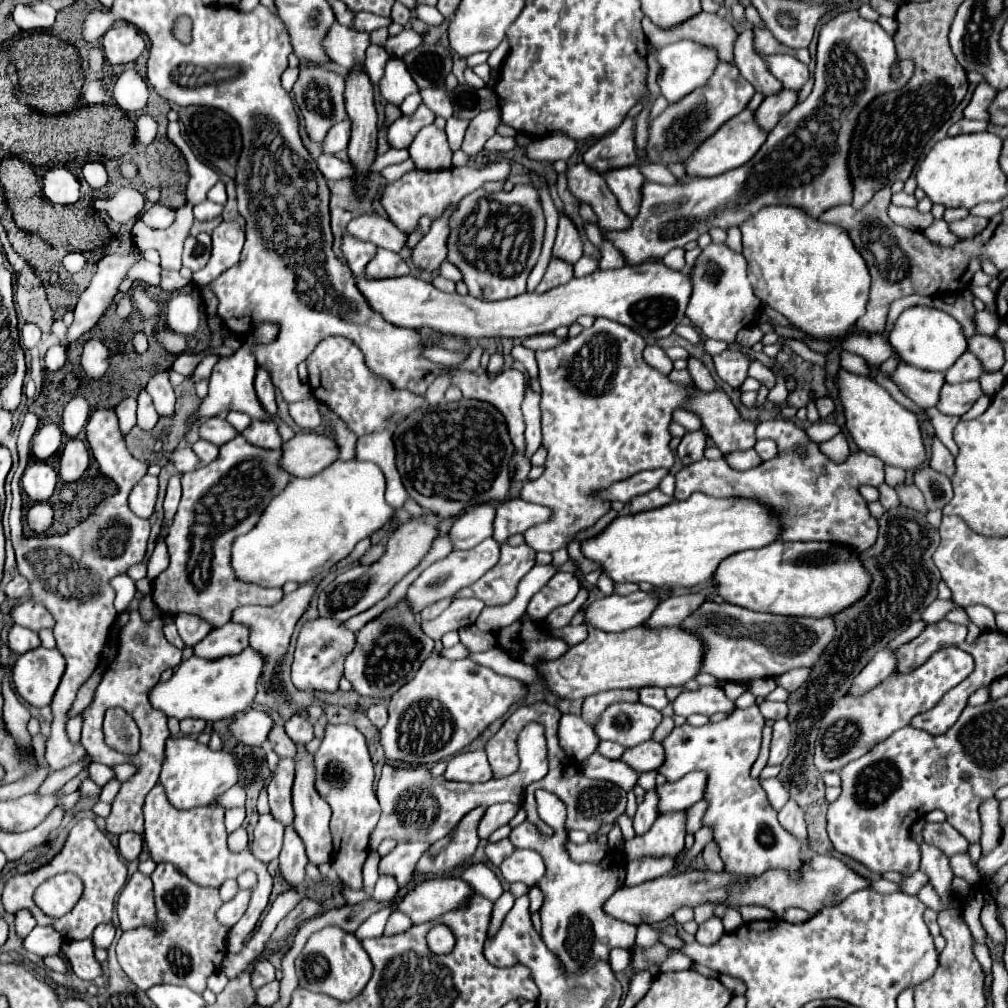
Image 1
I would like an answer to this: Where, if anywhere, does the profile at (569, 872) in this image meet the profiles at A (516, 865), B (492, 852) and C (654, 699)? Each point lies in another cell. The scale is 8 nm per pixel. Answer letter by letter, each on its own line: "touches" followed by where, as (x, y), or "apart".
A: touches (541, 859)
B: touches (512, 843)
C: apart

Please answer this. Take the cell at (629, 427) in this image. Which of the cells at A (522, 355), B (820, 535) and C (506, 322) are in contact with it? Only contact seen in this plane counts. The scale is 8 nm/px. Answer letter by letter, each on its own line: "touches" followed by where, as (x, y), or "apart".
A: touches (537, 363)
B: touches (754, 432)
C: touches (623, 325)

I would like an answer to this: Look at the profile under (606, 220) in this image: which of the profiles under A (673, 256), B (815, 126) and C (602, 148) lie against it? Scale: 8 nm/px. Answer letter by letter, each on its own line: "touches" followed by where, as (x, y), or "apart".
A: apart
B: touches (620, 230)
C: touches (593, 167)

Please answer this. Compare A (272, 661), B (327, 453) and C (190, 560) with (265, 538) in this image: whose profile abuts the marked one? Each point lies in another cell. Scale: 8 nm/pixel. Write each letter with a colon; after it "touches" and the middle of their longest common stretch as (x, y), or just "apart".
A: touches (310, 580)
B: touches (316, 473)
C: touches (246, 533)

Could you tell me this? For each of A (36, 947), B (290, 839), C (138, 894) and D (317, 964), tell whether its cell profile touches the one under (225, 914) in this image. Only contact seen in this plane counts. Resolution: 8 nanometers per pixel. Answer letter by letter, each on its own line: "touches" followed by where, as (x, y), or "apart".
A: apart
B: apart
C: apart
D: apart

